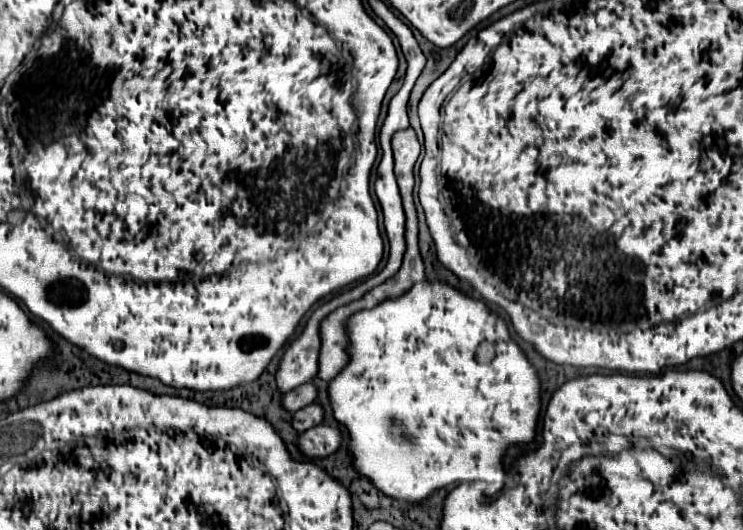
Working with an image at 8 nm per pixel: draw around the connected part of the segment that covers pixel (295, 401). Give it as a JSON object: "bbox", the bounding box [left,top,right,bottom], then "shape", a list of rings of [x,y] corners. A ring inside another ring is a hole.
{"bbox":[283,384,317,412],"shape":[[[303,384],[303,386],[297,386],[293,390],[289,390],[283,398],[283,406],[289,410],[289,412],[297,412],[301,410],[303,406],[315,402],[317,398],[317,386],[315,384]]]}

